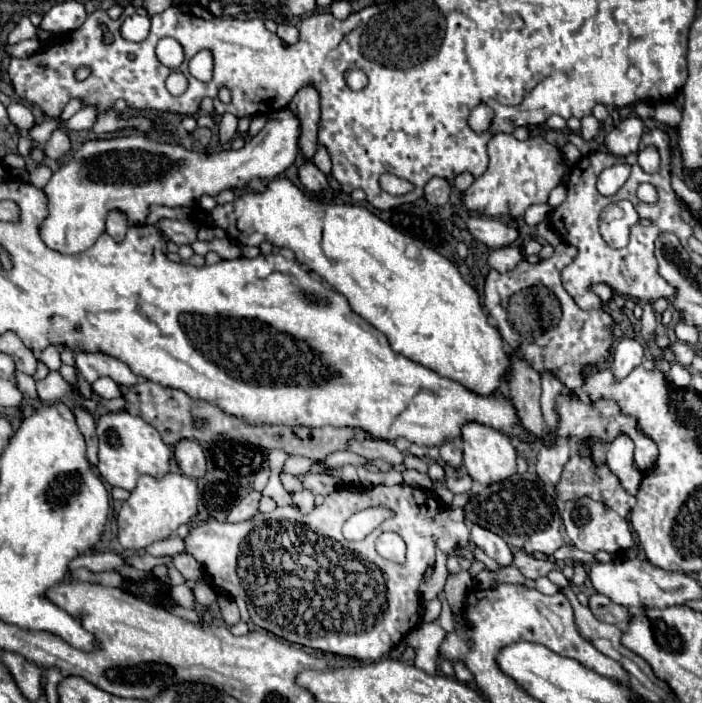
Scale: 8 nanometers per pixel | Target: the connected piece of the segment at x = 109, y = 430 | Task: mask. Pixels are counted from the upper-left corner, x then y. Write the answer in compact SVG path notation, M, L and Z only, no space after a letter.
M127 411L105 413L97 421L97 437L99 437L99 473L113 485L127 491L133 491L139 475L163 477L169 473L171 449L163 443L157 429L145 423L141 417L131 415Z

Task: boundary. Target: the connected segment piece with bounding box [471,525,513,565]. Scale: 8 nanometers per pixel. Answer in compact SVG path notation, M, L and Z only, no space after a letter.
M471 525L471 541L481 547L491 559L495 559L501 565L511 565L513 563L513 553L509 545L493 531L483 529L481 525Z

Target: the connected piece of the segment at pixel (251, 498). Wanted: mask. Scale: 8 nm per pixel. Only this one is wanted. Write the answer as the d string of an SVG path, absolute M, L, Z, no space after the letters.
M249 491L229 513L227 521L229 523L237 523L237 521L245 521L245 519L253 519L259 513L259 501L261 501L261 493L257 491Z

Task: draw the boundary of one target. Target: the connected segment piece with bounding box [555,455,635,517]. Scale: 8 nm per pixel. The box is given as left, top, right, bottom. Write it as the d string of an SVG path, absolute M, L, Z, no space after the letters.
M575 455L567 461L565 469L563 469L563 475L561 479L557 481L555 485L555 495L559 501L569 501L569 499L581 499L581 497L591 497L595 501L601 501L605 503L607 507L611 507L613 511L617 511L621 517L627 517L629 511L633 509L633 503L635 503L635 497L629 495L619 479L609 471L609 467L597 467L593 463L593 459L589 455Z

